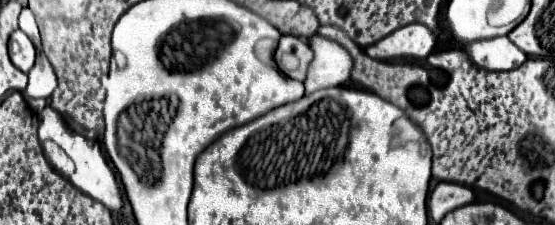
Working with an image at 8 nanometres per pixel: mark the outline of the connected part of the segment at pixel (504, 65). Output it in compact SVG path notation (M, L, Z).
M492 37L480 41L450 39L440 45L442 51L448 51L450 47L462 51L476 67L486 71L510 71L528 59L526 53L520 51L508 37Z

